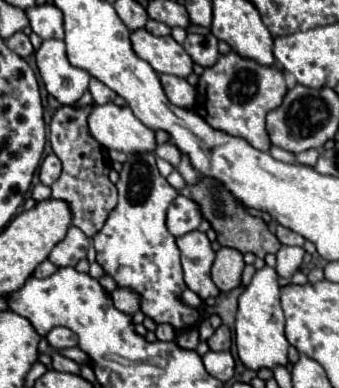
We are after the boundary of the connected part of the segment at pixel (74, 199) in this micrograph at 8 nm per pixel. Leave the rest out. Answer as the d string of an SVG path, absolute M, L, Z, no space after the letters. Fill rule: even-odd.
M62 106L56 110L50 122L50 144L54 154L62 160L62 174L60 178L50 186L52 198L64 200L70 206L72 212L72 224L80 228L88 238L98 234L108 220L108 214L116 208L118 192L116 186L108 180L110 172L110 158L108 150L102 148L90 134L86 116L90 114L92 106L84 110L76 110L74 106Z

